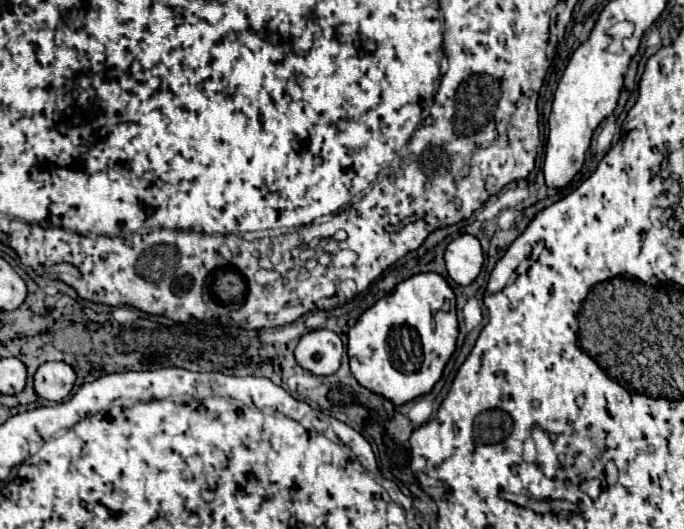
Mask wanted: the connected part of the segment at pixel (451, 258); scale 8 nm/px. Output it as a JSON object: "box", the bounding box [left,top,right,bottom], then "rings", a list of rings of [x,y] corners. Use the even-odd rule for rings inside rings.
{"box":[444,235,484,285],"rings":[[[460,235],[446,247],[444,259],[448,275],[458,285],[470,285],[482,269],[484,253],[480,241],[474,235]]]}

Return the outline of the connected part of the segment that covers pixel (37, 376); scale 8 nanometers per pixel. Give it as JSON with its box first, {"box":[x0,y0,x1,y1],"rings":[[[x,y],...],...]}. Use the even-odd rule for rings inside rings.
{"box":[34,363,76,401],"rings":[[[44,363],[34,373],[34,391],[48,401],[62,401],[70,395],[76,373],[68,363]]]}

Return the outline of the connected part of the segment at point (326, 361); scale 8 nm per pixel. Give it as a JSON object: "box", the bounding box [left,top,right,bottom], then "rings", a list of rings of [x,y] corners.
{"box":[296,329,344,375],"rings":[[[330,329],[310,331],[300,337],[296,347],[296,361],[314,375],[332,375],[340,367],[344,345]]]}

